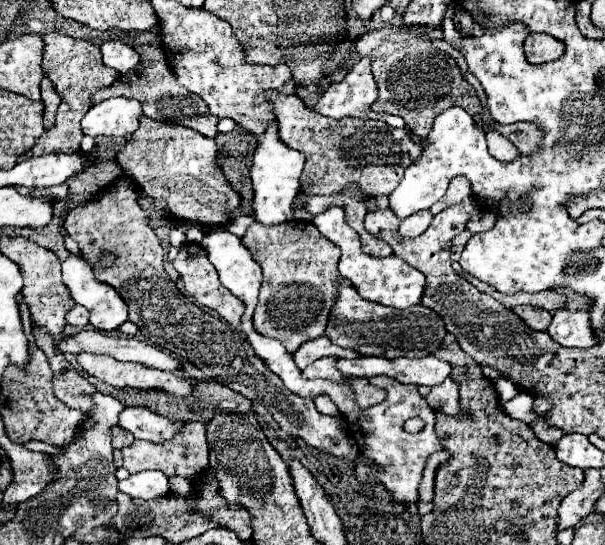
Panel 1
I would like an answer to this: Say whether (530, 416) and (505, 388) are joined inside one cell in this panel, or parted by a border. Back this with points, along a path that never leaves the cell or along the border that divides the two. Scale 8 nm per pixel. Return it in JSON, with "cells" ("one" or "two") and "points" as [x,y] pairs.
{"cells":"two","points":[[501,403],[505,403],[507,401],[512,400],[512,398],[517,396],[519,393]]}

